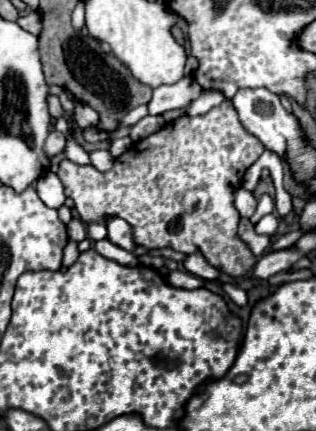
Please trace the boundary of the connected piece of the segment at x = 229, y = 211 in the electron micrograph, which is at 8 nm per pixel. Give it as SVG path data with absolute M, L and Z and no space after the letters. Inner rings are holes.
M222 101L218 107L210 109L202 119L200 117L180 117L182 121L178 127L162 129L162 149L148 149L142 153L134 153L134 159L130 163L122 163L120 159L114 161L114 167L106 173L100 173L92 165L76 165L68 159L60 163L58 177L64 183L66 197L70 197L76 203L76 211L80 213L80 219L84 223L106 223L110 217L122 217L134 233L134 243L142 245L146 249L160 249L160 247L172 247L180 253L194 253L202 251L204 257L210 261L210 265L222 269L224 273L232 277L240 277L248 273L256 257L252 251L236 237L240 215L234 207L234 191L242 185L242 177L246 169L262 155L264 145L250 135L232 105L232 101ZM186 121L192 125L192 133L182 133L186 129Z

